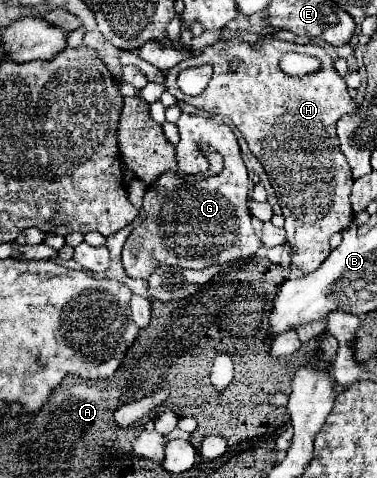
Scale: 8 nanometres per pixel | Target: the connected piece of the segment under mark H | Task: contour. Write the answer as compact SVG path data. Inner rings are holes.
M269 35L255 45L241 39L221 39L207 45L199 57L191 57L191 61L169 69L165 89L197 109L229 117L243 133L249 151L263 165L283 209L293 263L303 273L313 273L331 253L329 237L337 231L345 231L353 221L349 205L353 177L339 149L335 125L343 115L355 115L359 105L349 97L343 77L333 67L333 57L319 45L287 43ZM289 51L317 57L323 63L323 71L301 79L285 75L279 69L279 59ZM199 65L211 65L213 77L201 95L185 95L177 85L177 75L183 69Z

